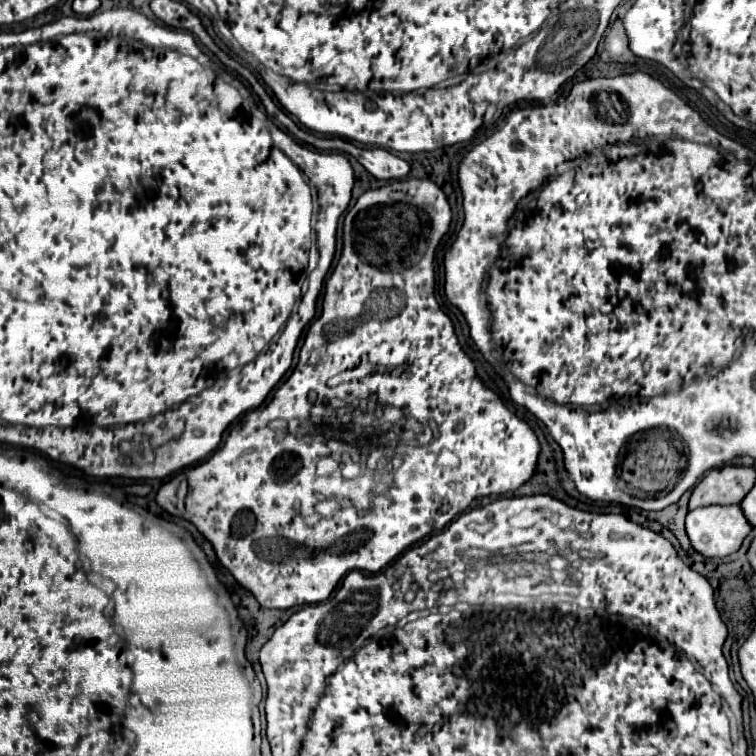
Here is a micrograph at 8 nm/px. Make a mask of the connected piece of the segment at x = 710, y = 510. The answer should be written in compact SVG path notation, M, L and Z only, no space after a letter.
M709 505L709 507L695 509L687 515L685 531L687 537L691 539L691 547L703 557L711 559L711 557L727 557L735 553L741 547L747 533L751 531L751 525L747 523L739 505L715 505L715 507Z

